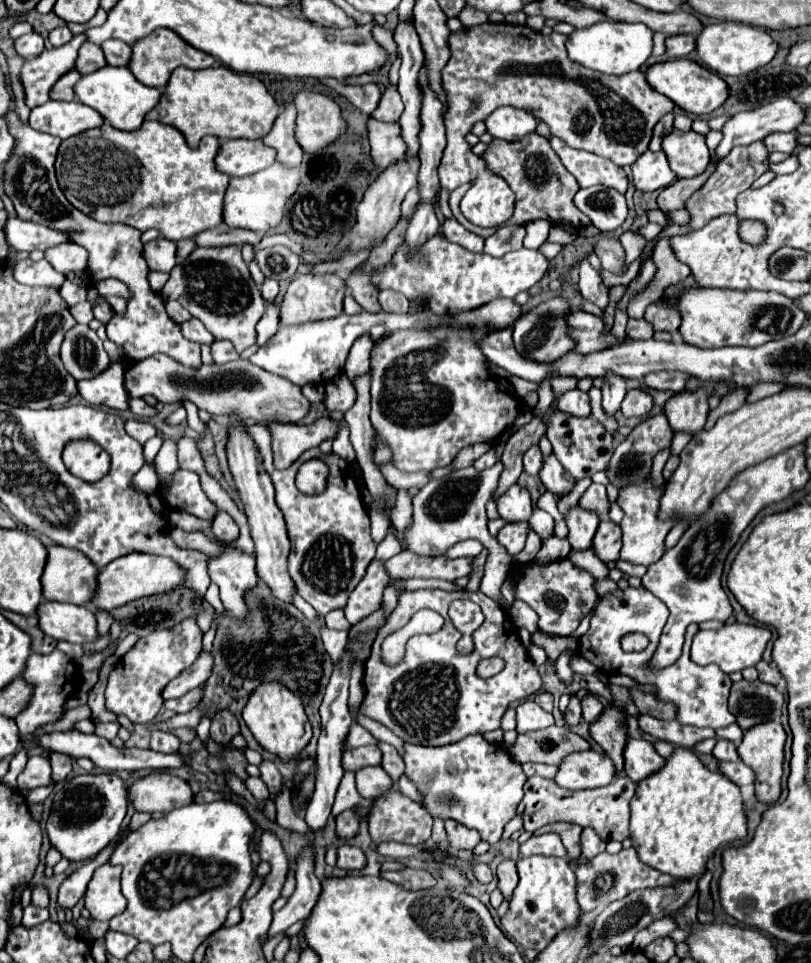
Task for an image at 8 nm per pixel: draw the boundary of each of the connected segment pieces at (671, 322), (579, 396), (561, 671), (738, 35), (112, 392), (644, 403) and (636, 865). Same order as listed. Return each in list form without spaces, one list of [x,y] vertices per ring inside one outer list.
[[[664,296],[646,308],[644,318],[654,326],[654,330],[674,332],[680,326],[680,312],[676,310],[674,304],[664,302]]]
[[[570,390],[570,392],[562,394],[558,398],[558,408],[560,408],[560,412],[572,414],[576,418],[586,418],[592,412],[588,394],[586,392],[580,392],[580,390]]]
[[[560,656],[558,662],[556,662],[556,670],[558,670],[558,676],[560,676],[564,682],[570,682],[572,676],[574,676],[574,672],[572,672],[572,668],[570,668],[570,660],[562,660],[562,656]]]
[[[714,22],[702,28],[702,32],[696,38],[696,52],[698,58],[714,70],[716,74],[722,76],[742,76],[748,74],[760,66],[766,66],[778,50],[778,44],[770,38],[766,30],[748,26],[748,24],[738,24],[738,22]]]
[[[120,360],[114,362],[106,370],[106,374],[78,382],[78,392],[92,406],[104,404],[104,406],[116,408],[116,410],[130,408],[130,394],[124,386],[124,370],[120,366]]]
[[[628,390],[626,398],[622,402],[622,414],[644,418],[650,414],[652,406],[654,406],[654,400],[648,390]]]
[[[634,848],[620,850],[618,854],[608,854],[602,852],[596,858],[592,858],[588,864],[580,864],[576,868],[576,878],[578,878],[578,904],[582,912],[592,912],[592,910],[602,910],[614,900],[620,900],[628,896],[634,890],[644,890],[644,888],[660,888],[660,886],[676,886],[676,880],[668,874],[660,874],[658,870],[652,870],[644,862],[638,860],[638,854]]]

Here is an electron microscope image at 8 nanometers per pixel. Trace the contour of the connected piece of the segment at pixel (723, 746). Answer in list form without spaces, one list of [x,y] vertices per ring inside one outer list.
[[[718,740],[718,744],[714,746],[712,756],[716,760],[738,760],[738,752],[736,752],[736,744],[728,742],[728,740]]]

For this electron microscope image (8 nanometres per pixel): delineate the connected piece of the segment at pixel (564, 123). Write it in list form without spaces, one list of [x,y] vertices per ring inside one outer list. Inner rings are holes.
[[[486,22],[476,28],[466,28],[458,34],[450,34],[450,50],[452,58],[442,70],[442,84],[448,90],[448,114],[444,116],[448,146],[444,150],[442,162],[438,166],[440,186],[448,192],[456,190],[464,182],[474,182],[472,188],[462,198],[462,214],[480,228],[498,228],[508,222],[514,214],[516,196],[510,186],[500,178],[486,170],[484,160],[470,152],[470,146],[464,142],[464,136],[470,132],[472,124],[484,120],[498,106],[514,106],[520,110],[528,110],[532,116],[544,120],[550,126],[550,132],[564,140],[568,146],[582,148],[586,152],[598,154],[602,158],[612,160],[616,166],[630,166],[636,162],[640,154],[648,150],[652,128],[656,122],[672,112],[672,100],[656,94],[648,82],[644,72],[628,72],[622,76],[606,76],[600,72],[592,72],[576,62],[572,62],[564,50],[566,36],[552,32],[550,36],[542,36],[540,32],[530,30],[528,26],[512,26],[512,24],[492,24]]]

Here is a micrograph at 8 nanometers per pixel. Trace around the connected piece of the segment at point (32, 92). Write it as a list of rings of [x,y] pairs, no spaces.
[[[84,34],[74,36],[68,44],[60,48],[44,50],[40,56],[26,60],[20,70],[20,82],[24,86],[26,94],[26,106],[36,108],[48,100],[48,92],[54,86],[54,82],[74,68],[74,60],[78,54],[78,48],[86,42]]]

